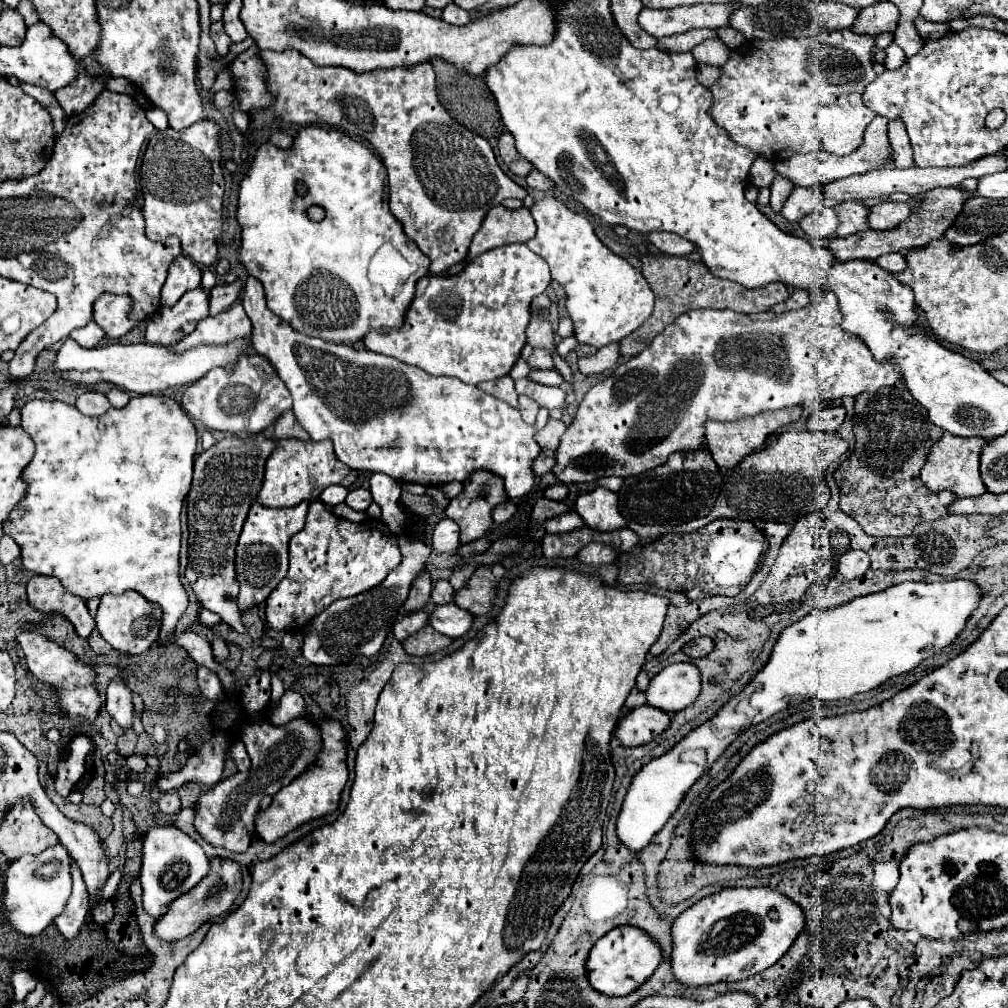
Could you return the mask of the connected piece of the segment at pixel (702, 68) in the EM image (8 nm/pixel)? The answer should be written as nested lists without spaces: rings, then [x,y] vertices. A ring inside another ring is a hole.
[[[699,65],[697,67],[697,81],[701,85],[705,85],[707,89],[713,87],[713,81],[717,81],[717,77],[721,77],[719,67],[713,67],[713,65]]]

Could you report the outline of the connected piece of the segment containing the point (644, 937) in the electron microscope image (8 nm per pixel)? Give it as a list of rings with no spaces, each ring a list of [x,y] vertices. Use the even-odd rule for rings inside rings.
[[[619,925],[617,929],[603,935],[591,949],[587,959],[589,983],[605,995],[613,997],[629,995],[655,973],[659,963],[661,963],[661,947],[657,939],[649,937],[645,929],[637,929],[633,925]]]

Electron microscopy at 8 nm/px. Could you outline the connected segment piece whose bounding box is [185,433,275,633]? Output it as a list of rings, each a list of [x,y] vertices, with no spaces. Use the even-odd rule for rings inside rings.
[[[265,433],[227,437],[203,451],[195,461],[195,475],[191,491],[187,495],[187,519],[189,519],[189,565],[185,571],[199,603],[217,613],[237,633],[245,633],[239,619],[237,593],[239,583],[235,579],[235,545],[247,517],[247,511],[261,489],[265,461],[273,453],[275,441]]]

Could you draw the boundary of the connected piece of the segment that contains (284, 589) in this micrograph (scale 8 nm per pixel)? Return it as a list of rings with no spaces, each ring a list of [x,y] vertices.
[[[311,501],[305,527],[289,541],[289,571],[267,597],[267,623],[277,631],[301,633],[305,623],[317,617],[317,613],[327,609],[333,601],[359,595],[379,585],[401,559],[397,539],[381,519],[351,523],[335,517],[325,503]]]

